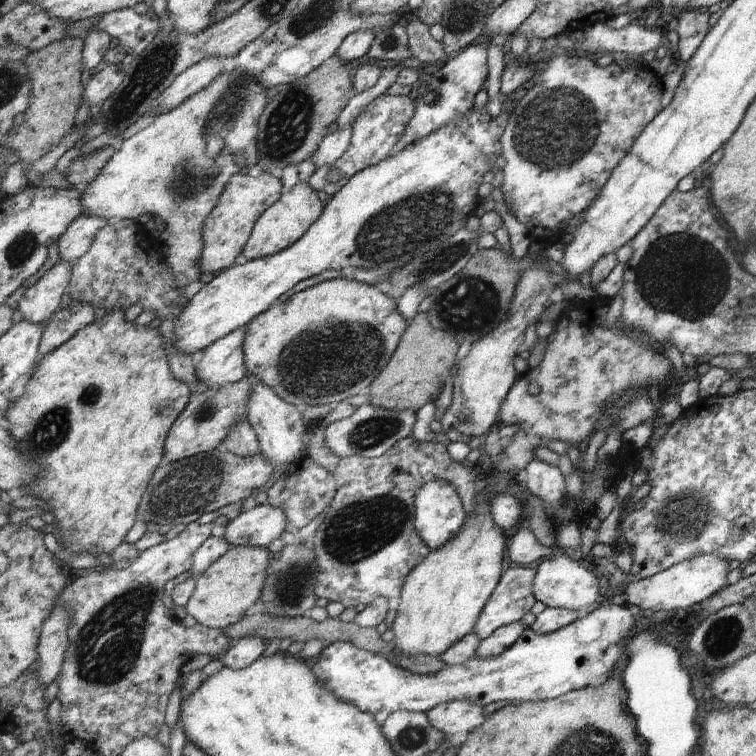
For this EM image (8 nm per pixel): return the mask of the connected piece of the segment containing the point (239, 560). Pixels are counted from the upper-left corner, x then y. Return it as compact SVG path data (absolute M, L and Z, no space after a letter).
M232 547L204 574L198 576L195 593L186 607L187 614L193 617L197 623L221 631L237 624L247 617L249 608L255 606L261 599L272 560L269 548Z

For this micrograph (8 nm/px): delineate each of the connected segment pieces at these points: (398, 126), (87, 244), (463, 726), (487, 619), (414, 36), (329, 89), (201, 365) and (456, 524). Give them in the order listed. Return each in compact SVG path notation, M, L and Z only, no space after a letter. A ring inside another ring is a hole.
M382 95L374 102L371 102L367 108L363 108L361 116L355 122L353 135L349 150L335 162L335 164L327 165L323 168L318 168L308 179L307 183L316 190L317 193L324 192L327 195L335 197L349 180L359 174L359 172L367 170L373 166L377 166L392 156L392 153L397 147L397 142L404 136L405 128L408 128L408 123L413 119L416 112L416 103L411 96L407 95ZM331 170L336 170L340 178L337 182L328 182L327 174Z
M89 214L79 216L61 238L55 249L53 261L67 260L72 263L79 261L91 250L95 236L108 224L107 220Z
M459 700L444 703L433 708L432 711L426 714L429 716L429 720L432 721L433 726L444 734L457 734L460 732L467 736L475 728L481 728L488 720L485 712L483 712L483 708L475 700Z
M515 566L504 571L474 630L481 640L489 639L499 628L520 622L527 612L531 612L537 602L533 592L536 576L535 568Z
M419 18L405 23L408 35L408 50L411 50L414 58L423 62L424 65L436 65L436 62L443 60L446 56L442 42L437 42L429 27Z
M333 56L308 76L283 85L281 91L268 104L264 116L259 120L260 135L257 148L260 149L258 165L263 172L278 174L289 166L297 166L320 148L329 126L340 120L340 115L358 93L352 71L341 58Z
M247 326L231 332L204 351L203 360L196 364L196 376L209 389L236 384L248 376L243 340Z
M433 480L421 486L416 492L416 528L426 545L431 550L439 550L455 540L457 534L463 530L468 516L464 504L455 486L445 480Z

